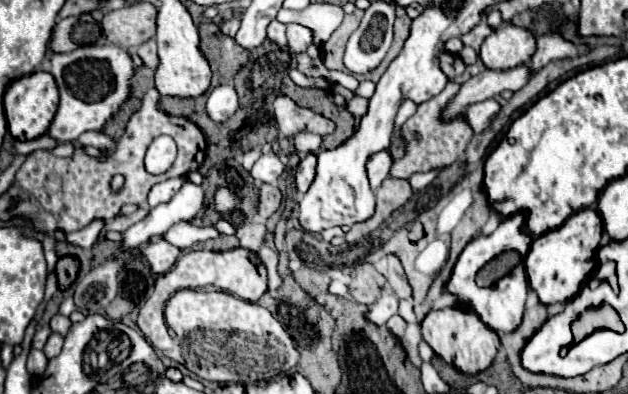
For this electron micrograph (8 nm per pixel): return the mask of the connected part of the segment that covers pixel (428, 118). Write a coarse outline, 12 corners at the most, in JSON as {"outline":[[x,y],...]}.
{"outline":[[461,84],[421,102],[401,126],[405,156],[393,178],[443,170],[463,156],[473,130],[443,110]]}

